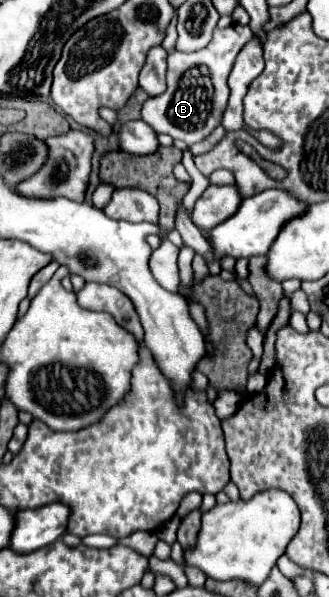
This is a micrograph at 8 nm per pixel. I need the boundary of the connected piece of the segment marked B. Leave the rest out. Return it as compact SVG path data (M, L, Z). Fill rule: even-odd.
M232 24L224 30L216 28L210 44L198 52L172 52L168 56L168 72L166 82L168 88L164 94L150 96L142 104L142 120L152 126L156 132L170 134L176 140L186 142L188 146L204 140L218 124L228 102L228 74L234 66L234 60L240 48L252 38L252 30L248 26Z

